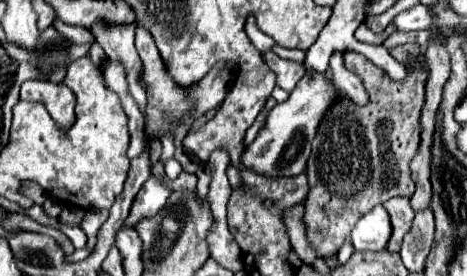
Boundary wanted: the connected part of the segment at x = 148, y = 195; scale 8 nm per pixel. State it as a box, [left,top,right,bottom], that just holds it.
[128,175,170,225]

